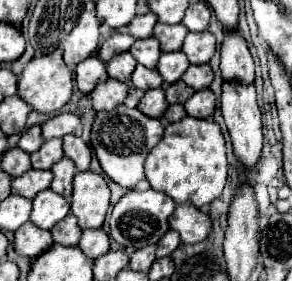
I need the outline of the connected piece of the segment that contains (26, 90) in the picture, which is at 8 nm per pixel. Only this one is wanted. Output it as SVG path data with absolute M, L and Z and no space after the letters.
M62 48L26 64L18 78L18 96L42 114L54 114L70 100L72 72L62 60Z

